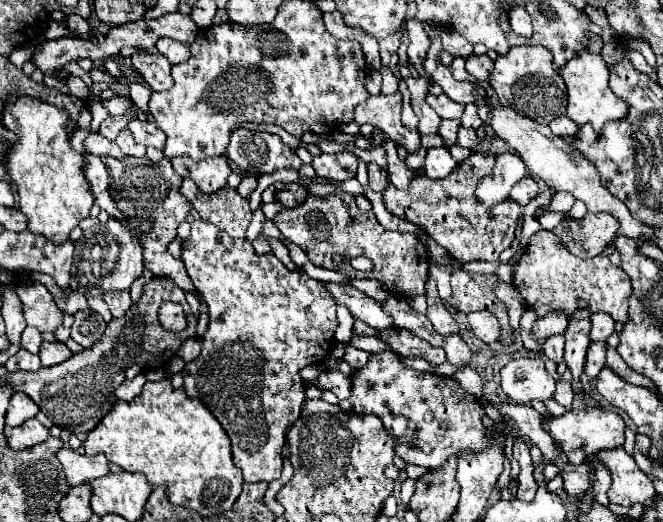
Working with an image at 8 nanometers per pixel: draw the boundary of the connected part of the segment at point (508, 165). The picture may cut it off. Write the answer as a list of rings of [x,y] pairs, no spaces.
[[[502,153],[496,157],[496,165],[492,175],[480,181],[476,195],[480,203],[492,207],[510,195],[514,183],[518,183],[526,175],[526,165],[516,153]]]

